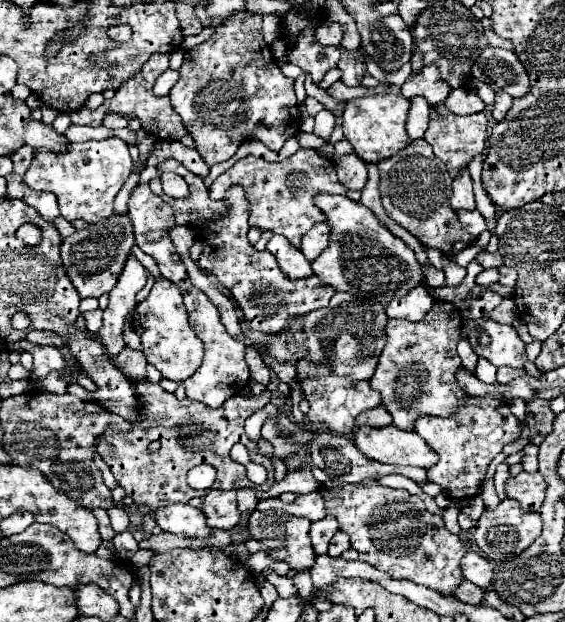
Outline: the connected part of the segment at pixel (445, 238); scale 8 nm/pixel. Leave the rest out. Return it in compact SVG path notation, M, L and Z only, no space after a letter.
M424 139L412 141L406 149L398 151L398 155L392 155L390 159L382 159L382 163L378 163L378 171L382 205L388 217L408 229L422 245L436 247L446 257L454 257L464 247L476 241L458 223L458 215L450 207L452 177L448 175L446 167L442 167L440 159L436 159L432 147Z

